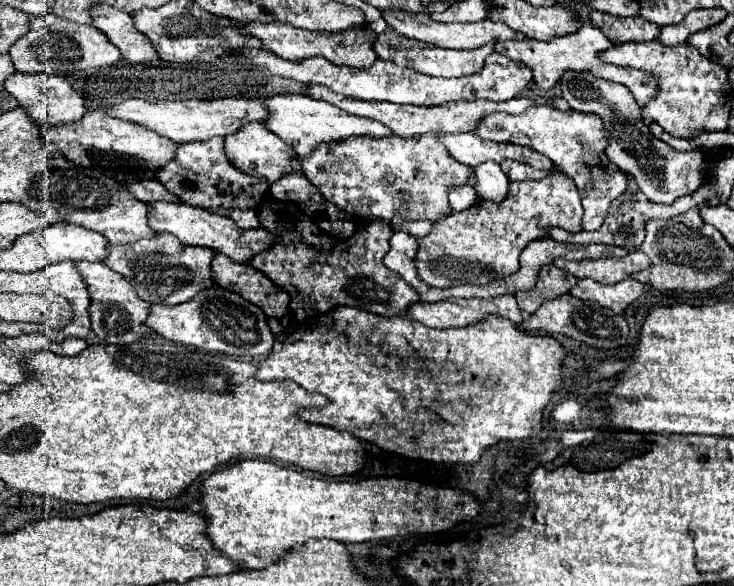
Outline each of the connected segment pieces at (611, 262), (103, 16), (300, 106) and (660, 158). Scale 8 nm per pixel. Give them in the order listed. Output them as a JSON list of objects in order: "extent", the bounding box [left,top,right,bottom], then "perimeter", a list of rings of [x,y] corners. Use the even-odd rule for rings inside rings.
[{"extent":[557,252,651,284],"perimeter":[[[631,252],[625,258],[601,258],[601,260],[589,260],[589,262],[565,262],[563,258],[557,258],[557,264],[561,270],[577,276],[577,278],[589,278],[599,284],[617,284],[631,276],[633,272],[641,272],[651,266],[649,258],[643,252]]]},{"extent":[93,6,159,64],"perimeter":[[[101,6],[101,10],[93,14],[93,26],[107,34],[107,38],[121,50],[125,60],[133,64],[159,60],[153,44],[133,26],[133,18],[129,14],[111,6]]]},{"extent":[265,94,393,158],"perimeter":[[[301,94],[271,96],[265,100],[265,104],[269,106],[269,112],[271,112],[269,122],[265,122],[265,128],[277,134],[285,144],[295,148],[295,152],[301,158],[307,158],[321,142],[341,142],[341,140],[355,138],[355,136],[371,136],[371,138],[393,136],[393,130],[389,130],[387,126],[381,126],[379,122],[347,114],[345,110],[329,102],[315,100],[311,96],[301,96]]]},{"extent":[559,70,705,204],"perimeter":[[[573,70],[559,78],[559,86],[561,96],[569,102],[573,110],[601,116],[605,136],[609,138],[605,154],[609,154],[609,160],[613,164],[617,164],[623,172],[629,172],[635,178],[637,188],[651,202],[673,204],[679,196],[693,194],[701,186],[701,180],[705,176],[705,158],[701,150],[677,152],[669,144],[663,144],[659,138],[653,138],[641,118],[641,110],[635,104],[635,98],[629,94],[629,90],[625,90],[625,86]]]}]

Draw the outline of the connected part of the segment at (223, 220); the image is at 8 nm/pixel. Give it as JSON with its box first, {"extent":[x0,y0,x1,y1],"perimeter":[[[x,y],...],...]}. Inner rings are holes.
{"extent":[149,202,275,262],"perimeter":[[[153,202],[149,204],[149,226],[157,232],[171,232],[175,234],[181,242],[185,242],[187,246],[205,246],[205,248],[213,248],[225,256],[229,256],[235,262],[247,262],[251,260],[255,254],[269,250],[271,242],[275,240],[271,234],[267,234],[267,230],[263,228],[255,228],[249,230],[249,240],[247,234],[229,218],[229,216],[219,216],[219,214],[211,214],[207,210],[201,208],[193,208],[187,204],[167,204],[167,202]]]}

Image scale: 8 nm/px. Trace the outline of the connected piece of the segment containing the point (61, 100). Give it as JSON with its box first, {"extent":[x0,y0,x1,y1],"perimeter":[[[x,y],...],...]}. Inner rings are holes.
{"extent":[5,74,89,128],"perimeter":[[[13,74],[13,78],[7,78],[5,90],[19,102],[19,106],[29,114],[29,118],[45,128],[79,122],[89,110],[85,108],[85,100],[79,92],[73,90],[67,78],[49,76],[49,74]]]}

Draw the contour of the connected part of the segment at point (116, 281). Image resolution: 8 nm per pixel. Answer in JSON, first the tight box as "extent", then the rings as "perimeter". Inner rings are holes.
{"extent":[79,262,151,344],"perimeter":[[[79,262],[81,276],[85,278],[91,294],[91,328],[93,332],[105,340],[107,344],[129,344],[143,338],[145,332],[145,320],[149,316],[151,304],[141,300],[135,292],[135,288],[117,272],[113,272],[109,266],[97,262]]]}

